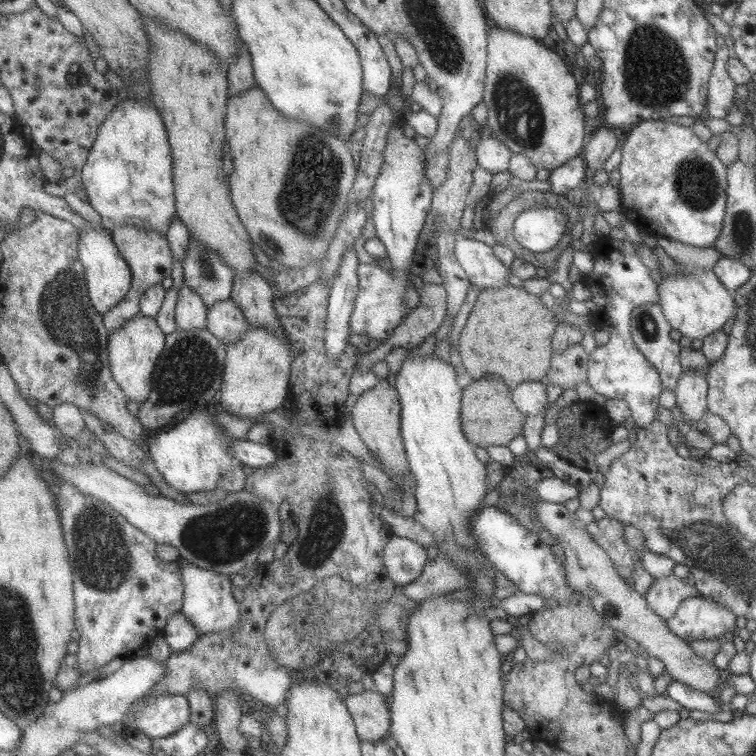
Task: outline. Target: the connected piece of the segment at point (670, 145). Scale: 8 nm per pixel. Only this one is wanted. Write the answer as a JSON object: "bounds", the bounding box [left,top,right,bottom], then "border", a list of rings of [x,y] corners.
{"bounds":[617,119,727,248],"border":[[[661,119],[630,126],[620,153],[617,188],[621,214],[638,230],[654,235],[655,238],[671,238],[697,248],[711,247],[725,216],[727,188],[726,166],[717,158],[716,152],[709,150],[707,143],[699,140],[690,127]]]}

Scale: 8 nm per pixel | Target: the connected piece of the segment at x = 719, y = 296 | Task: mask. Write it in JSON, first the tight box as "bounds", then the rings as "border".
{"bounds":[657,263,734,339],"border":[[[675,263],[672,272],[657,285],[659,306],[667,319],[672,333],[692,339],[707,337],[721,329],[725,321],[734,314],[734,300],[731,292],[725,289],[711,269],[687,270]]]}

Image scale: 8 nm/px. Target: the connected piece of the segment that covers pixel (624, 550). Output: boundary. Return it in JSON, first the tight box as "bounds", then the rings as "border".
{"bounds":[583,517,655,595],"border":[[[604,517],[594,520],[583,529],[591,540],[607,553],[615,570],[626,584],[639,595],[645,594],[655,578],[643,569],[639,555],[635,555],[635,551],[627,547],[624,525],[617,520]]]}

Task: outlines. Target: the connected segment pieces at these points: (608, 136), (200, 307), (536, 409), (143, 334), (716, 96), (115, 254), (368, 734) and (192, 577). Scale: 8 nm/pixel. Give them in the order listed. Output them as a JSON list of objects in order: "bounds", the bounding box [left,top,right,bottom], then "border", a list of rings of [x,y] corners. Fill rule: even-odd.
[{"bounds":[581,127,617,171],"border":[[[597,127],[581,152],[584,166],[593,171],[603,170],[605,160],[615,149],[617,149],[617,136],[613,128]]]},{"bounds":[174,284,207,329],"border":[[[183,284],[179,286],[179,292],[174,306],[175,323],[177,329],[205,329],[207,306],[201,301],[197,293]]]},{"bounds":[511,380,547,416],"border":[[[543,380],[533,382],[521,382],[517,388],[511,391],[511,401],[523,416],[541,414],[547,404],[545,394],[545,382]]]},{"bounds":[107,312,165,402],"border":[[[140,312],[125,321],[121,327],[108,333],[107,360],[113,380],[119,385],[127,402],[147,400],[151,391],[151,371],[157,363],[157,357],[163,350],[165,335],[159,329],[153,317],[143,316]]]},{"bounds":[704,46,736,119],"border":[[[723,46],[714,55],[713,68],[707,82],[704,117],[725,119],[729,108],[733,106],[736,84],[729,78],[726,70],[729,52],[731,50]]]},{"bounds":[77,223,131,316],"border":[[[91,223],[89,227],[81,229],[77,239],[78,260],[83,265],[87,296],[91,307],[103,316],[107,309],[111,309],[127,294],[131,284],[131,271],[129,265],[123,260],[121,254],[113,243],[109,231],[101,225]]]},{"bounds":[343,690,390,743],"border":[[[364,690],[360,693],[347,694],[343,703],[351,715],[360,743],[385,740],[390,725],[388,701],[377,691]]]},{"bounds":[179,561,241,634],"border":[[[183,561],[179,565],[179,576],[183,586],[183,599],[181,613],[187,617],[187,621],[195,627],[197,634],[225,633],[233,631],[239,625],[241,612],[238,603],[231,594],[230,579],[228,575],[222,575],[207,569],[197,568],[189,561]]]}]

